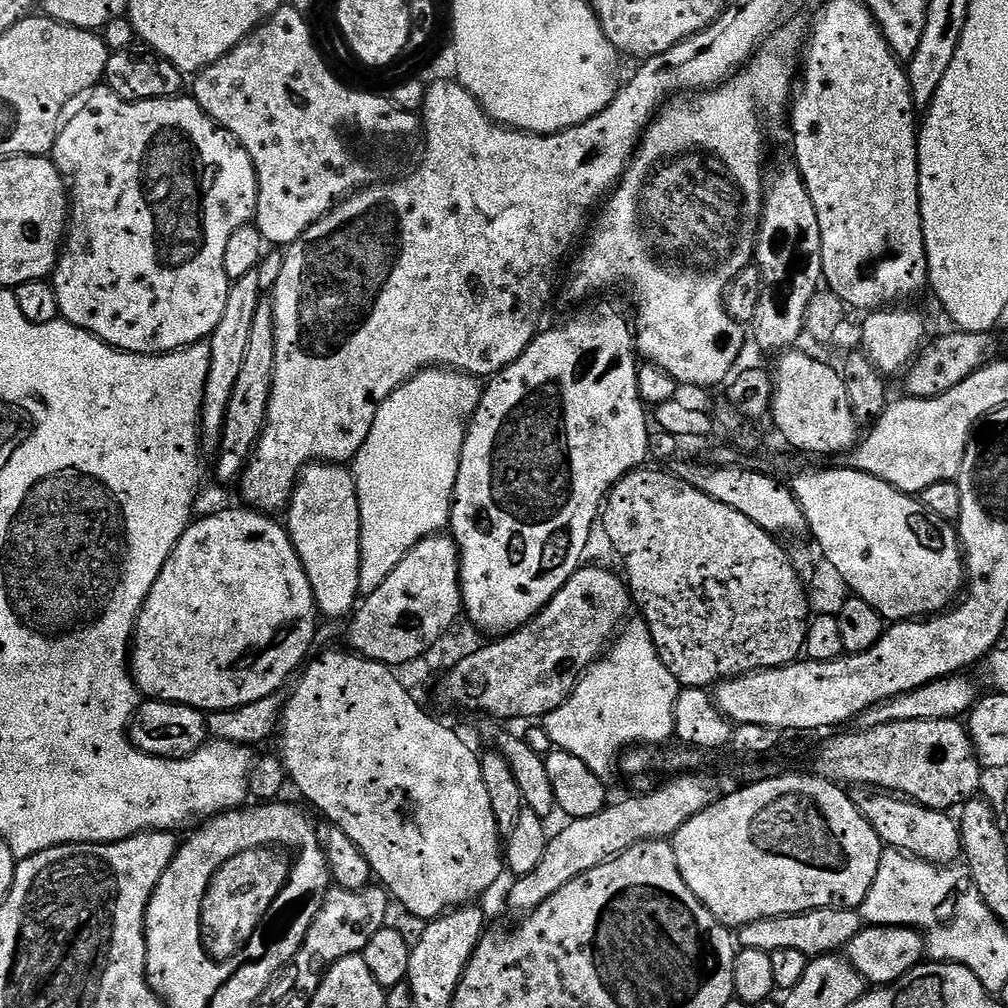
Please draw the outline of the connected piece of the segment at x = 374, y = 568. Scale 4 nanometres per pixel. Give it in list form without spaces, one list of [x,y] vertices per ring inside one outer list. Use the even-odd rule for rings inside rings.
[[[442,367],[426,368],[419,372],[417,376],[412,376],[386,402],[380,404],[378,414],[374,418],[374,426],[370,426],[370,434],[366,434],[366,442],[362,442],[362,450],[358,450],[356,459],[351,461],[350,471],[352,477],[356,479],[356,493],[358,494],[358,510],[360,511],[360,595],[368,597],[372,592],[386,581],[387,576],[404,558],[409,549],[416,544],[422,543],[429,536],[443,533],[449,527],[452,519],[452,495],[454,486],[458,478],[458,466],[460,465],[460,455],[464,445],[464,437],[468,431],[468,425],[477,408],[480,407],[480,393],[482,384],[477,377],[469,376],[466,372],[458,372]]]

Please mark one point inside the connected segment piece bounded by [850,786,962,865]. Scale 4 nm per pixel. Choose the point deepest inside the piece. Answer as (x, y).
(903, 826)

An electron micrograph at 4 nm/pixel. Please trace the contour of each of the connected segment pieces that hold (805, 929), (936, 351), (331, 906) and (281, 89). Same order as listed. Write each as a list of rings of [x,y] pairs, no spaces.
[[[813,908],[811,912],[800,912],[797,916],[775,916],[750,922],[738,929],[738,944],[746,950],[802,950],[810,958],[831,956],[847,949],[849,942],[862,927],[859,911],[850,908]]]
[[[952,330],[949,336],[940,336],[937,340],[929,339],[921,347],[916,359],[912,361],[906,375],[903,377],[903,379],[905,378],[904,388],[908,391],[905,393],[909,397],[925,400],[926,398],[934,398],[938,394],[946,394],[946,390],[954,390],[954,386],[958,386],[958,382],[970,378],[970,374],[977,372],[983,364],[997,359],[998,352],[996,352],[996,340],[994,337],[995,335],[992,332],[962,332]]]
[[[369,886],[361,892],[329,887],[320,912],[314,918],[304,944],[295,958],[297,982],[315,986],[320,983],[324,973],[342,958],[361,955],[366,942],[370,942],[370,938],[374,938],[374,934],[378,934],[378,930],[386,926],[390,916],[388,904],[390,905],[390,897],[380,886]]]
[[[279,8],[242,43],[203,69],[190,84],[191,95],[203,112],[223,126],[244,147],[246,154],[250,154],[258,182],[254,223],[265,242],[272,246],[292,244],[353,192],[387,181],[393,175],[388,163],[422,128],[417,113],[405,112],[387,95],[375,96],[372,92],[347,88],[324,65],[304,20],[307,20],[305,13],[297,8]]]

